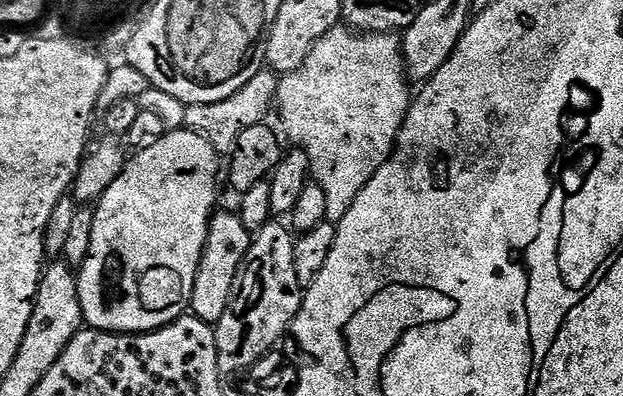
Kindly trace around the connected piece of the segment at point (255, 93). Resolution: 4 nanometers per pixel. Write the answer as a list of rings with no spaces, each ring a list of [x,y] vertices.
[[[264,66],[237,94],[229,94],[229,98],[221,98],[221,102],[209,102],[208,104],[189,104],[185,110],[185,128],[201,134],[206,138],[216,152],[220,154],[230,154],[235,151],[237,138],[249,130],[249,126],[257,126],[268,119],[267,115],[272,115],[277,104],[279,94],[280,77],[272,72],[270,68]]]

